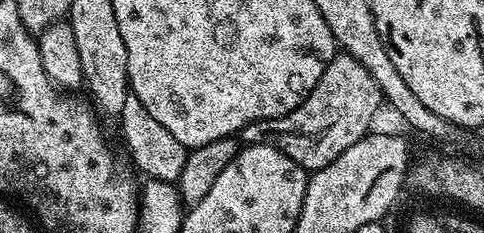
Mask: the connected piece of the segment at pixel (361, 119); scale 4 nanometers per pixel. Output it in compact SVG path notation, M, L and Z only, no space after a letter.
M343 52L335 53L332 62L325 67L320 81L312 88L312 93L296 108L280 118L260 119L249 123L238 133L239 139L245 144L270 144L273 148L288 154L290 158L307 172L315 172L334 162L340 154L348 150L353 143L366 136L371 129L371 122L378 110L383 105L382 91L376 85L364 66L360 66L351 55Z

